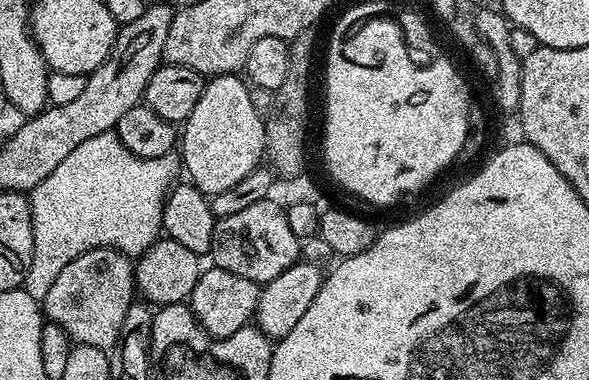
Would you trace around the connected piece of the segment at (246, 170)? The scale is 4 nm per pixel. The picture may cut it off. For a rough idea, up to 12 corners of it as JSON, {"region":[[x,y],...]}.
{"region":[[239,74],[211,76],[178,143],[213,197],[266,155],[264,120]]}

